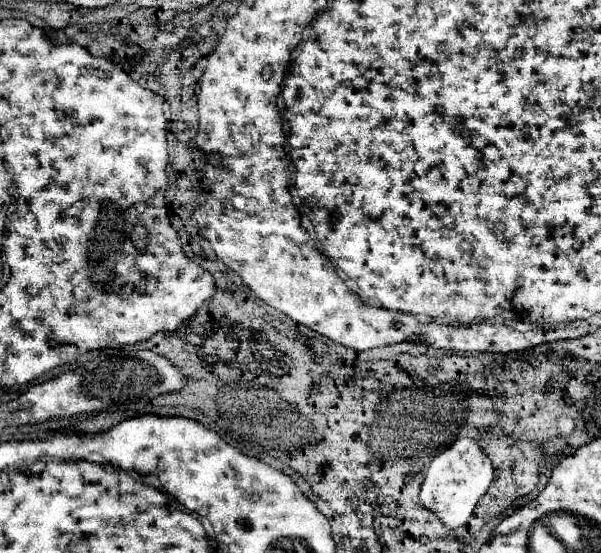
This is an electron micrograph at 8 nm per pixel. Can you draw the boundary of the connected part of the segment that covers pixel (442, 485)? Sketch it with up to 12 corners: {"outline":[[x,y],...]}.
{"outline":[[475,439],[429,465],[419,501],[459,529],[493,483]]}

